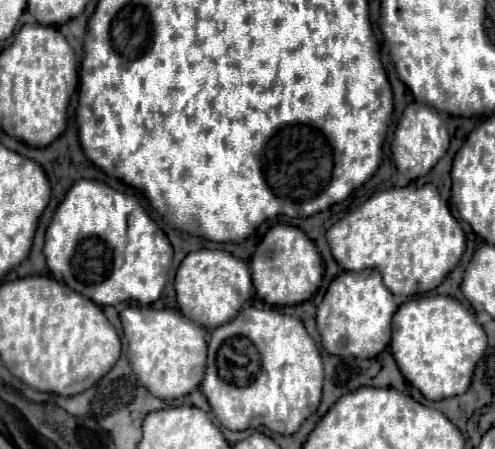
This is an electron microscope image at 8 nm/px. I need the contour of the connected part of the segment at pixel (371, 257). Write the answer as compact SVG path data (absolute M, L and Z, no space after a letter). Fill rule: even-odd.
M426 183L422 187L414 187L414 185L394 187L372 195L356 211L348 213L338 223L334 223L328 229L326 239L334 259L342 269L362 271L374 267L382 273L384 285L394 295L414 295L414 293L428 293L436 289L442 283L442 279L458 265L466 249L466 239L460 223L452 217L448 203L440 197L438 189L432 183Z

